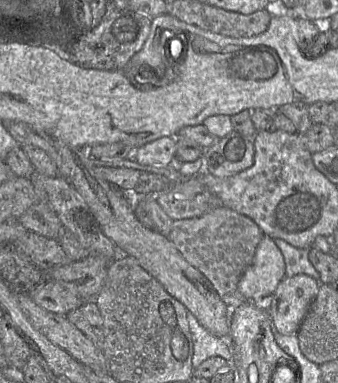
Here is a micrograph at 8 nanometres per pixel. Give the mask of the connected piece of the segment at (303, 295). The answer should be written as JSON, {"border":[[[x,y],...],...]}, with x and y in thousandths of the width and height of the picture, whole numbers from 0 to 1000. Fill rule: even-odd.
{"border":[[[876,715],[828,734],[796,804],[802,836],[828,872],[879,872],[944,744],[944,731],[905,715]]]}

